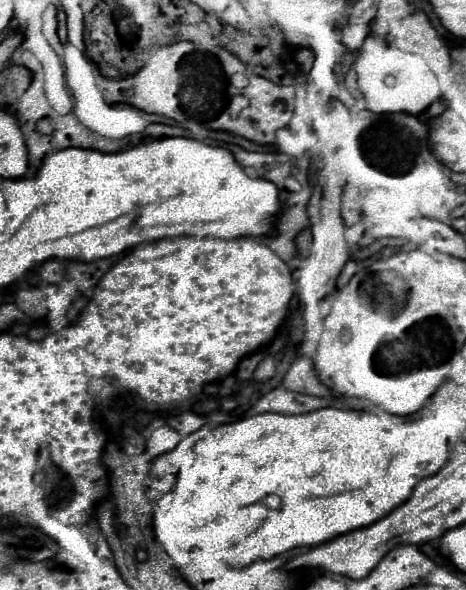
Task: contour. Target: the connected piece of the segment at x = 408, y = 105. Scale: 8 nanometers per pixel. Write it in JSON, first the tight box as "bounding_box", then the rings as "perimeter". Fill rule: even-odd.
{"bounding_box":[354,35,442,117],"perimeter":[[[368,35],[362,47],[356,51],[354,71],[358,77],[356,83],[364,105],[374,115],[406,113],[412,117],[422,117],[428,113],[432,103],[442,99],[442,91],[434,71],[420,55],[400,51],[398,47],[392,47],[384,39],[374,35]]]}

